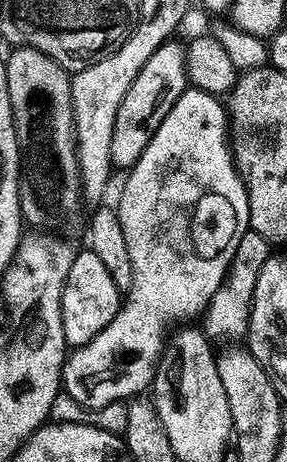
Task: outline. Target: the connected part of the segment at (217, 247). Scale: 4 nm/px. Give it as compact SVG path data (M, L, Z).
M185 90L181 93L181 97L177 97L173 109L169 109L165 121L161 121L161 125L157 129L157 133L149 141L149 145L145 145L145 153L141 153L139 160L126 172L127 180L123 183L123 192L119 195L117 210L119 220L121 221L121 229L125 233L125 245L129 248L129 261L133 261L133 281L131 282L130 291L122 296L120 309L113 317L113 321L109 321L109 325L105 325L105 329L101 329L101 333L97 333L97 337L93 337L83 347L74 348L66 356L63 364L63 382L61 387L66 395L73 397L73 401L77 401L86 407L104 407L110 403L127 401L132 397L142 396L146 392L143 390L146 387L148 390L152 386L155 372L161 362L165 344L169 339L167 327L172 326L171 328L174 328L176 325L186 324L183 323L186 319L198 320L203 312L206 311L213 293L217 293L217 289L229 269L229 261L233 261L233 253L237 249L237 241L251 225L247 187L244 186L243 179L240 178L238 171L235 170L235 160L232 159L229 150L228 135L229 125L226 121L224 104L216 96L204 91Z

